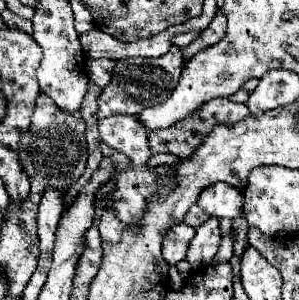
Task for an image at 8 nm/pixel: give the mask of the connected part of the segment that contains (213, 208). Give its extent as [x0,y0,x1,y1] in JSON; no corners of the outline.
[198,184,244,218]

